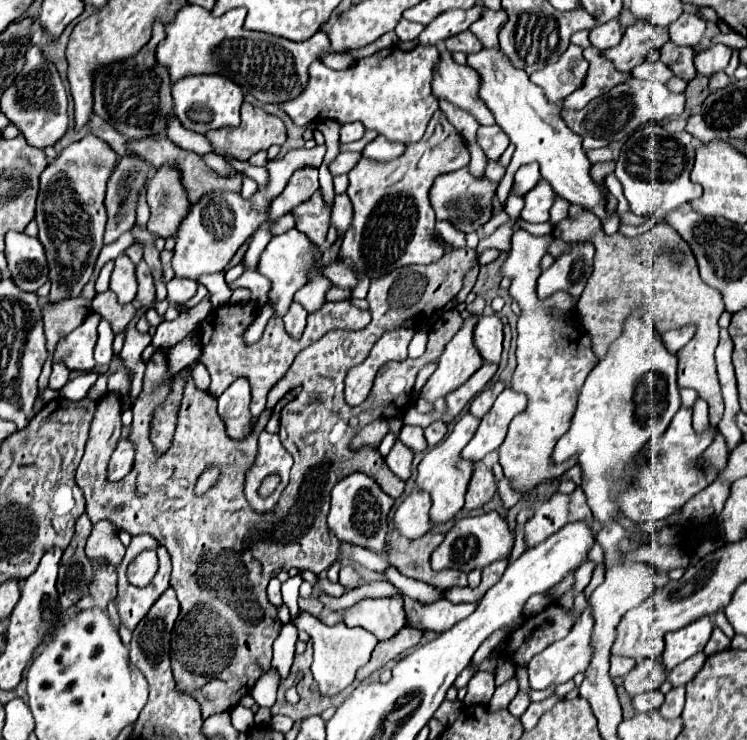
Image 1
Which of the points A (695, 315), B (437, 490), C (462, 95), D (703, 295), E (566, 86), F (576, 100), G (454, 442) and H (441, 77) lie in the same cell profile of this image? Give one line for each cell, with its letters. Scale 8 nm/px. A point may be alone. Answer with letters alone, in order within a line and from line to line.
A D
B G
C H
E
F

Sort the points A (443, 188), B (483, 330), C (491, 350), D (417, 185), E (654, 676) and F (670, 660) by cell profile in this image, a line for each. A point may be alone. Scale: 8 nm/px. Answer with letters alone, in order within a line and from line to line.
A
B C
D
E
F

